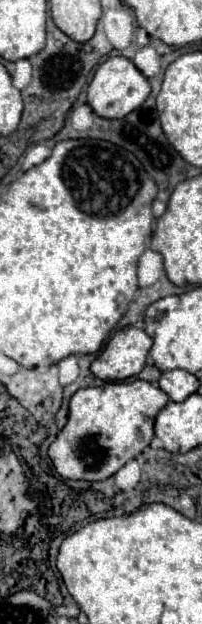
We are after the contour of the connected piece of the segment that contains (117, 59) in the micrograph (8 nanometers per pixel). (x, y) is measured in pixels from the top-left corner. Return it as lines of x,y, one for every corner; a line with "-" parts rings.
111,56
107,58
95,72
89,88
87,88
87,104
93,108
93,112
107,120
121,120
129,112
137,110
149,96
151,86
149,80
133,66
131,60
123,56

